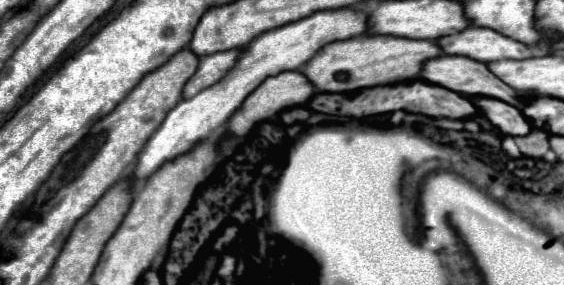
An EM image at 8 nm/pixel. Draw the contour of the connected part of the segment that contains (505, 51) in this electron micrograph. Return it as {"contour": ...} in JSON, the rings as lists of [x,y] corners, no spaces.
{"contour":[[[468,27],[458,35],[440,37],[438,45],[446,55],[464,55],[482,63],[534,57],[532,47],[486,27]]]}

